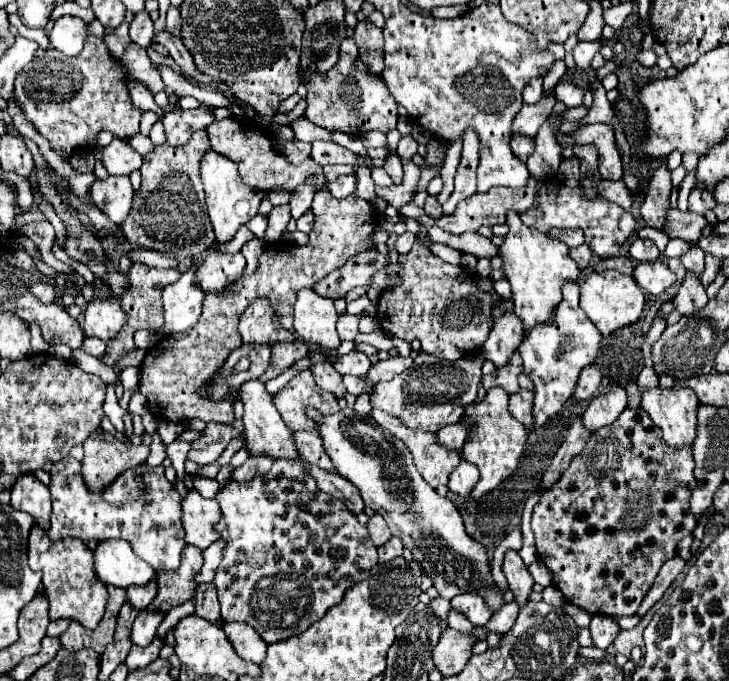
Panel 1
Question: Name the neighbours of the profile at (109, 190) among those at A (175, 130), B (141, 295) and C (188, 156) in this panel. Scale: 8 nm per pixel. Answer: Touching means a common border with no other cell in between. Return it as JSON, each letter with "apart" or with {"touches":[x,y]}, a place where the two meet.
{"A":"apart","B":"apart","C":{"touches":[129,209]}}

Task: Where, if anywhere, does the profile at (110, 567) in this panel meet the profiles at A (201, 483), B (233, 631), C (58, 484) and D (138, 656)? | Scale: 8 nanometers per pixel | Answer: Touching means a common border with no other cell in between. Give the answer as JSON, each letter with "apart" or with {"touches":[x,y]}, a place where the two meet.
{"A":"apart","B":"apart","C":{"touches":[131,548]},"D":"apart"}

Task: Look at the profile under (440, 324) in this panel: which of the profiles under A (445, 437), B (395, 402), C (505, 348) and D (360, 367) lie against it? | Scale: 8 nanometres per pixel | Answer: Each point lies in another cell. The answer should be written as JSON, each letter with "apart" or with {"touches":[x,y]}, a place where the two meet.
{"A":"apart","B":{"touches":[448,361]},"C":{"touches":[487,335]},"D":"apart"}

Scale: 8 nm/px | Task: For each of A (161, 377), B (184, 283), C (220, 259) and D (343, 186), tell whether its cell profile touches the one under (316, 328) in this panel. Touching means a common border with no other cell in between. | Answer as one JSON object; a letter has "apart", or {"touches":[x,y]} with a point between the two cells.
{"A":{"touches":[294,302]},"B":"apart","C":"apart","D":"apart"}

